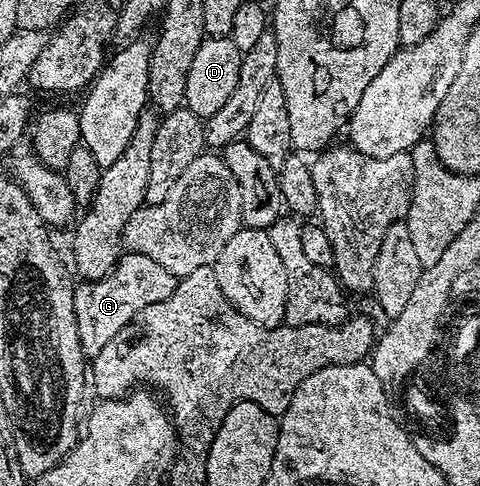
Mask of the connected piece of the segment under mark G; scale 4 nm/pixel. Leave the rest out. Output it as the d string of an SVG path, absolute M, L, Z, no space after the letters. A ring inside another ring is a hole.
M126 251L111 270L111 274L107 274L102 280L94 280L92 283L78 283L73 290L73 306L75 308L75 322L79 332L79 342L81 348L85 351L86 357L97 356L99 350L103 350L103 346L107 346L107 342L111 342L111 338L115 338L115 334L119 334L119 330L123 330L123 326L132 322L135 314L139 314L139 310L147 310L147 306L155 306L155 302L163 302L163 298L171 298L177 282L178 277L173 276L171 270L159 266L159 262L147 258L147 254L135 254Z

